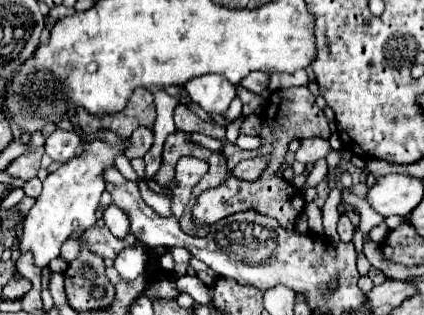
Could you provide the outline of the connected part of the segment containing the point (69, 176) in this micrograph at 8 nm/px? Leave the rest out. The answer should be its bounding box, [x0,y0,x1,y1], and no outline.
[19,139,129,267]

